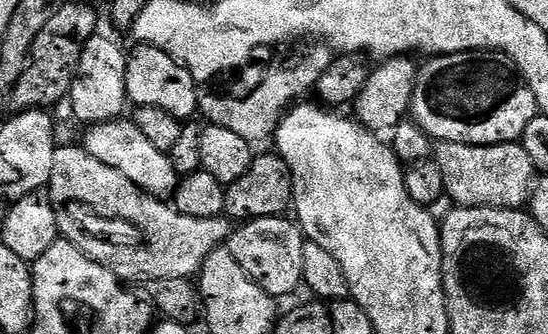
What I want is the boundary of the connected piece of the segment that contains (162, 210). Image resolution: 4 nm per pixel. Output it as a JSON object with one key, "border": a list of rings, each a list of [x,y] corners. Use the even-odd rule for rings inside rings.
{"border":[[[59,145],[55,149],[48,193],[59,235],[76,244],[84,256],[108,268],[119,280],[197,275],[206,257],[225,243],[232,229],[231,219],[226,216],[212,220],[184,216],[163,199],[144,193],[116,168],[100,164],[81,145]]]}

